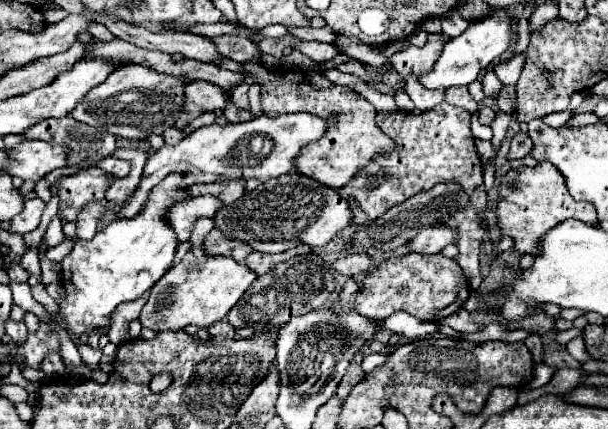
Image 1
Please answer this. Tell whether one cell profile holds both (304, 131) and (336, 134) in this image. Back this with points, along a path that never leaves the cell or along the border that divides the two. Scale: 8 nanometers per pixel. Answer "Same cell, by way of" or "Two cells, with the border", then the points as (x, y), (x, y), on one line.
Two cells, with the border (296, 172), (294, 160), (297, 158), (297, 155), (307, 145), (322, 139), (329, 124)

